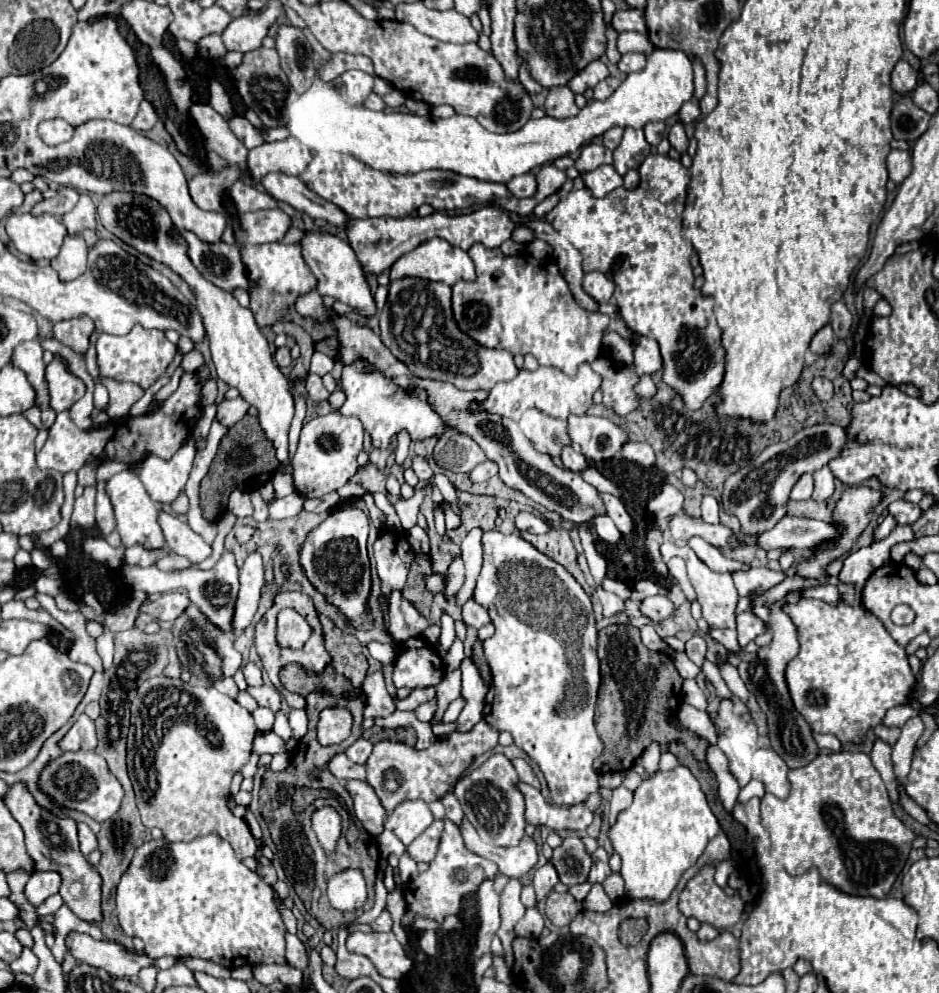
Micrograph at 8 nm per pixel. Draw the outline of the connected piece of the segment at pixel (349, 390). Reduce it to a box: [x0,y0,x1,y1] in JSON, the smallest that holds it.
[340,361,446,447]

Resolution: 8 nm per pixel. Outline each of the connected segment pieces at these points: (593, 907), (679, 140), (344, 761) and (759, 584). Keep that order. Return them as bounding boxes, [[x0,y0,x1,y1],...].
[[584,883,614,911],[668,121,688,151],[328,755,366,781],[732,567,786,597]]

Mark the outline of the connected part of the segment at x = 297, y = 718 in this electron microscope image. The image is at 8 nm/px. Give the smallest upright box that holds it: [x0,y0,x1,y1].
[288,709,308,739]

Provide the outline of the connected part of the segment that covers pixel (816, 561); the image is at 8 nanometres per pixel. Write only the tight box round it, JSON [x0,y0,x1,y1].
[798,487,882,585]

